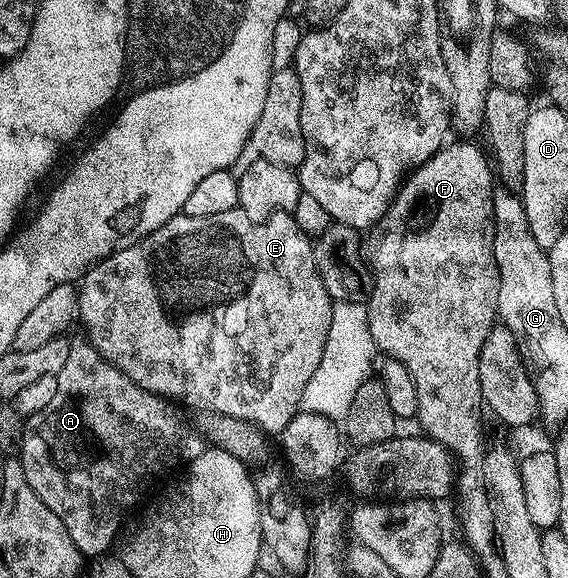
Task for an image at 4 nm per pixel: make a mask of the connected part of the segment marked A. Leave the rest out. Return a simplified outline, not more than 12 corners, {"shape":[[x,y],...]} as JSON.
{"shape":[[87,339],[27,418],[26,483],[88,559],[206,442]]}

